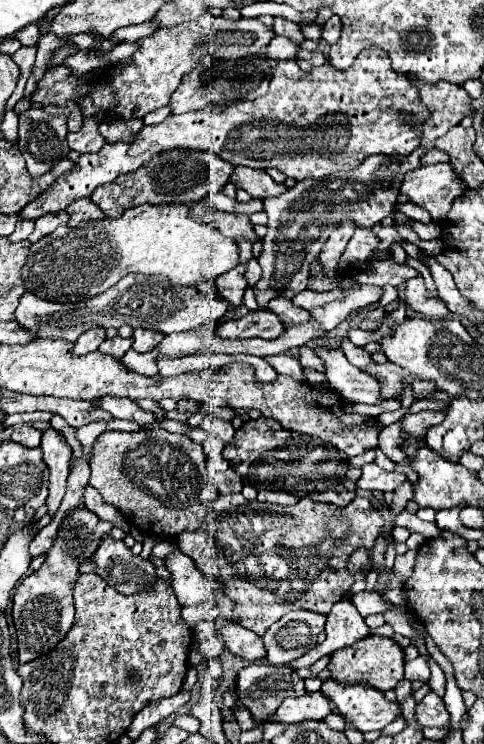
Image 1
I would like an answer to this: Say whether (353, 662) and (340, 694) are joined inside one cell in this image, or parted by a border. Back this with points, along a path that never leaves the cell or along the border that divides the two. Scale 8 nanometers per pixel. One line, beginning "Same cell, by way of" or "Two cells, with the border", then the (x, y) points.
Two cells, with the border (330, 677), (333, 680), (339, 681), (341, 684), (346, 685), (355, 685), (360, 683), (371, 685), (373, 688), (375, 688), (375, 690), (384, 693)

